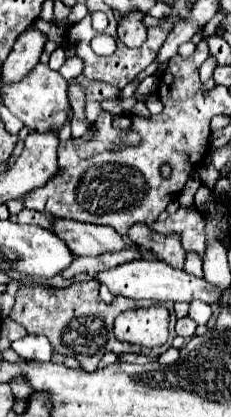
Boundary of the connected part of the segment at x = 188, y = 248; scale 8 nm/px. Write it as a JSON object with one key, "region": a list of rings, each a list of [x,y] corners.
{"region":[[[195,205],[189,207],[179,207],[177,213],[169,215],[163,223],[153,221],[145,223],[149,229],[155,233],[175,233],[181,239],[181,247],[185,253],[197,253],[201,259],[205,255],[205,245],[207,245],[207,233],[205,233],[205,217],[201,209]]]}

